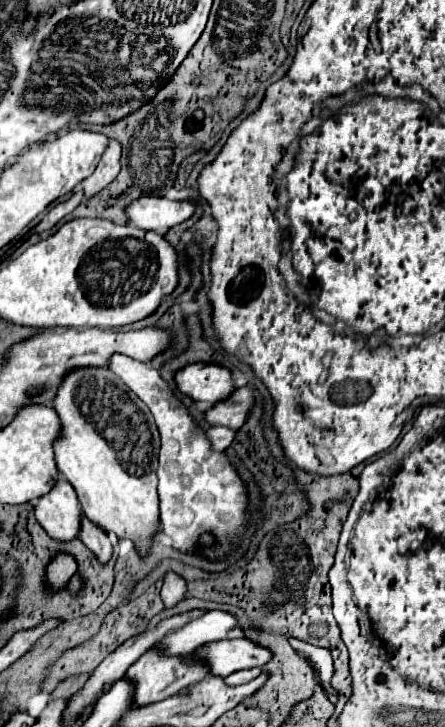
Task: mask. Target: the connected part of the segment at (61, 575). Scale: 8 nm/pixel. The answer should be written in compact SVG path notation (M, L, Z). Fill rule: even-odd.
M56 552L46 566L46 588L50 592L60 592L68 584L68 580L76 574L76 570L78 570L78 564L74 556L66 552Z

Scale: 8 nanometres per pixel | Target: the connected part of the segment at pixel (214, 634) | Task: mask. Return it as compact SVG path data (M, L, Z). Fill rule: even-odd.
M212 610L184 628L170 632L158 646L168 652L168 654L190 654L196 648L204 646L206 642L214 640L224 640L224 638L244 638L244 630L238 624L238 618L232 616L230 612L222 610Z

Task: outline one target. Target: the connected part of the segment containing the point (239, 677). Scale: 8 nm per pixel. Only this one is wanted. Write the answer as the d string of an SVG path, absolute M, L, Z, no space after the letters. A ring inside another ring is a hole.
M252 668L252 670L238 670L238 672L230 674L230 676L226 676L226 678L224 678L224 682L228 682L228 684L244 684L244 682L250 682L252 678L258 678L260 674L262 674L262 670L260 670L260 668Z

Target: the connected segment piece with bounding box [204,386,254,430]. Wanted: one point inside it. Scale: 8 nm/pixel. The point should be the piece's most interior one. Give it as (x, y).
(232, 412)

